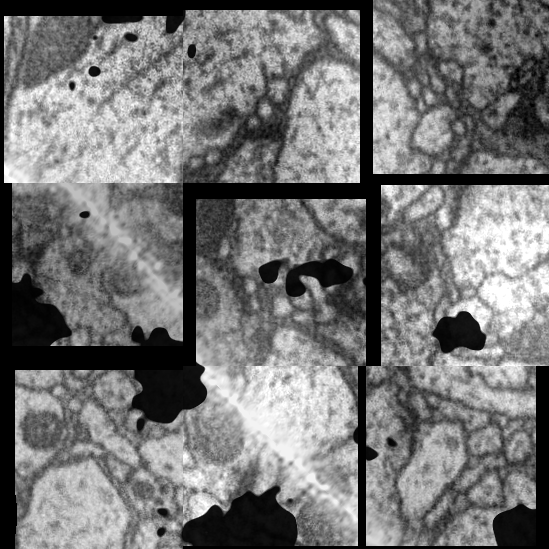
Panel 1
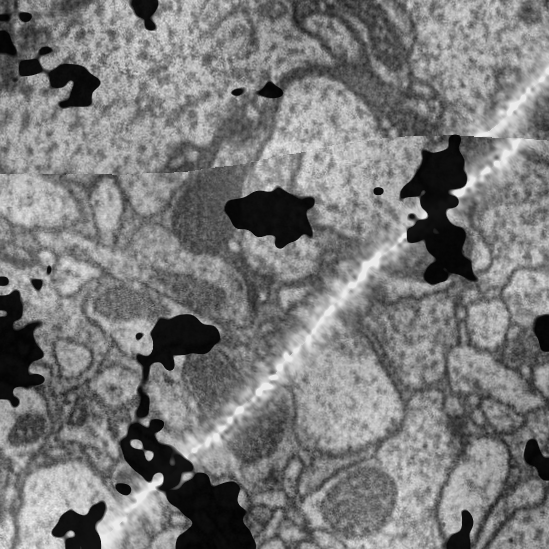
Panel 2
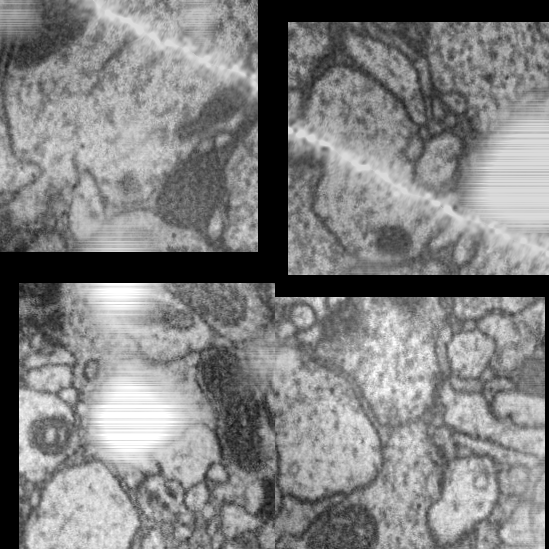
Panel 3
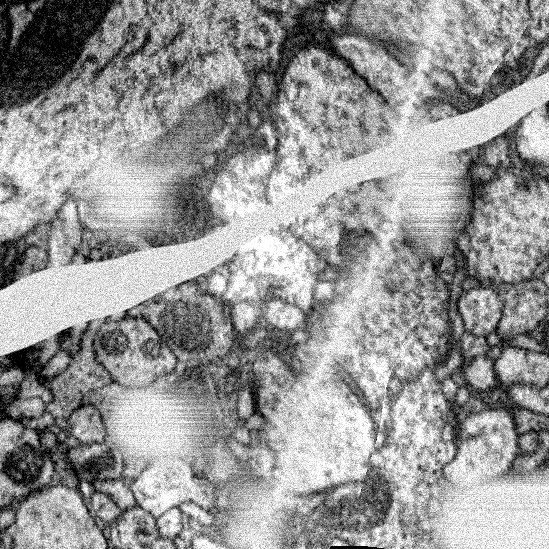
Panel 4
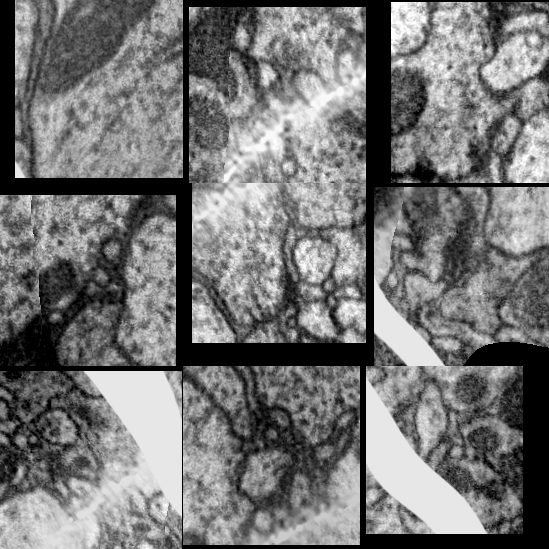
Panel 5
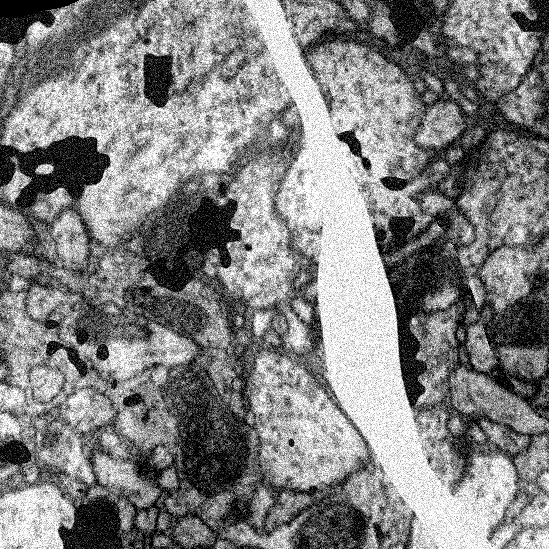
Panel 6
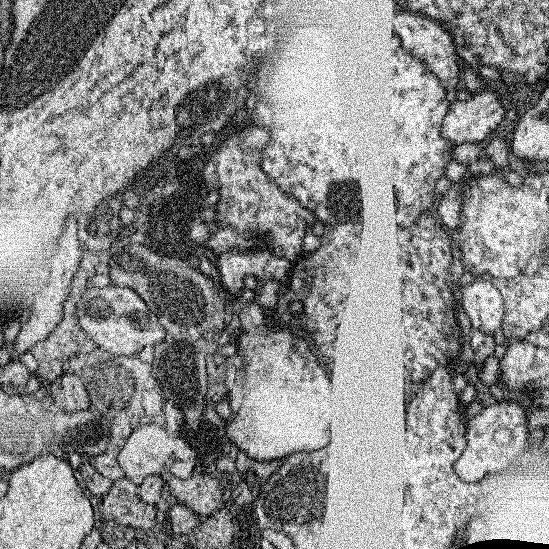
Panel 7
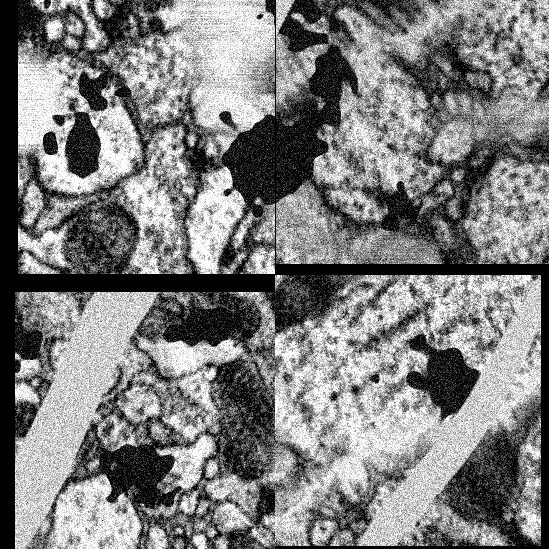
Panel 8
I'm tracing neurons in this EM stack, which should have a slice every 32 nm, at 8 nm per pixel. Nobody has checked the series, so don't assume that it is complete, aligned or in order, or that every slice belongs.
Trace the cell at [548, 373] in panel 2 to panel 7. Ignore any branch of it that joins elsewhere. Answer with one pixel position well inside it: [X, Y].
[526, 364]

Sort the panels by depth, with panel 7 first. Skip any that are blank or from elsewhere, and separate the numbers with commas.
7, 4, 5, 3, 1, 8, 6, 2

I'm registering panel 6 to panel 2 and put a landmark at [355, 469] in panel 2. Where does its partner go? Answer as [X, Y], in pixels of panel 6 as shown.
[325, 501]

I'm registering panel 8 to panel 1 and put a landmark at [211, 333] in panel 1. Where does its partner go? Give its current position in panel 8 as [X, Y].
[256, 347]

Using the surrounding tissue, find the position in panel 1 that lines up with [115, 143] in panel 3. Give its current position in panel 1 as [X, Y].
[116, 169]

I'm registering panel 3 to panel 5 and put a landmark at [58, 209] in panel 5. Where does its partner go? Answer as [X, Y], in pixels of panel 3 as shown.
[212, 12]

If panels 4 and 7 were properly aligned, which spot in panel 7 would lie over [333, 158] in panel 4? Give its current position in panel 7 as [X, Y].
[326, 127]

